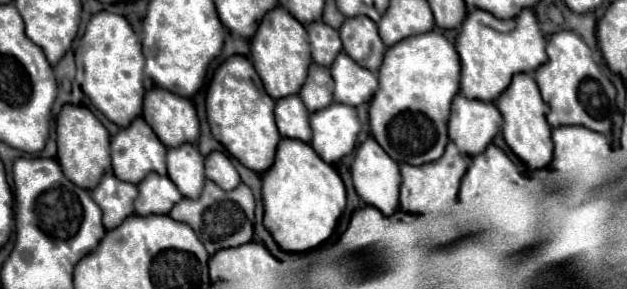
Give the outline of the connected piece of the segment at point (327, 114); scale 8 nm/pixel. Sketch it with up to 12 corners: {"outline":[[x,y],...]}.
{"outline":[[332,103],[310,115],[310,145],[336,163],[354,151],[360,119]]}

